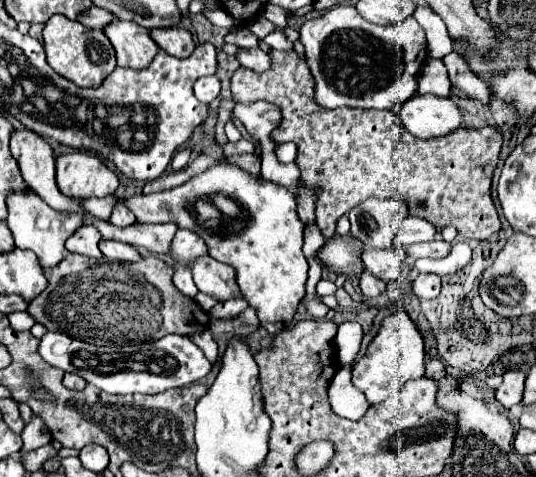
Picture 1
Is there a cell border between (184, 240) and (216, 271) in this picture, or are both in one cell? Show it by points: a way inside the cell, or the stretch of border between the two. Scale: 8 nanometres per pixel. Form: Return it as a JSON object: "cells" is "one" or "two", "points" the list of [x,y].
{"cells":"two","points":[[200,292],[196,284],[194,284],[190,265],[195,259],[209,254]]}

